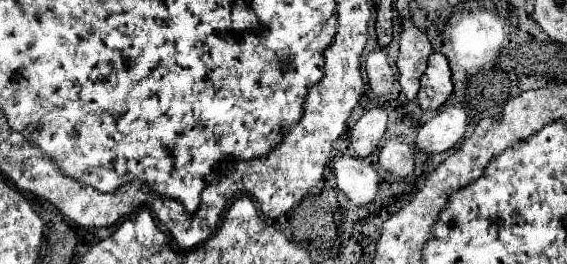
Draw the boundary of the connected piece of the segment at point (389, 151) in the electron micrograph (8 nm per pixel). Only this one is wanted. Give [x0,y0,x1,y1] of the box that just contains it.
[378,139,414,177]

